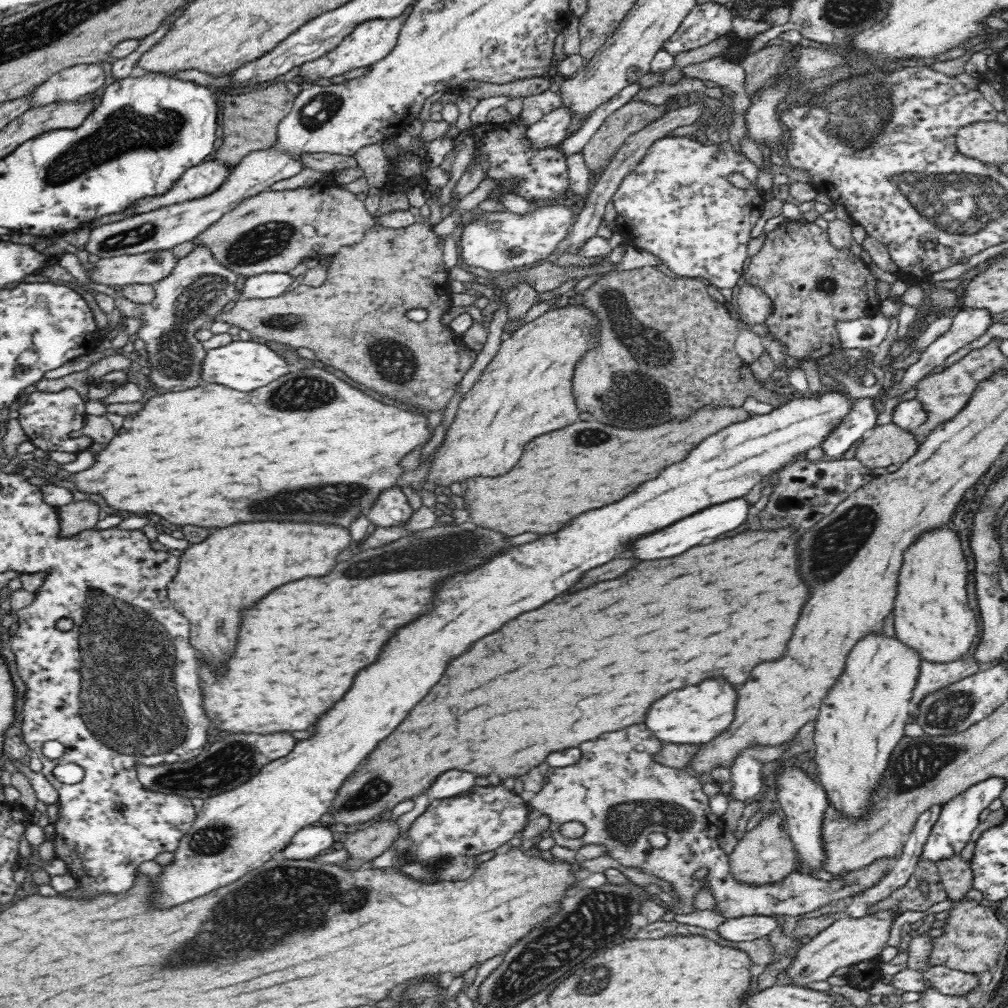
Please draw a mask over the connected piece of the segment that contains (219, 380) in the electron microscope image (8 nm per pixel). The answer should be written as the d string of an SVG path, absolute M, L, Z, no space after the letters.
M232 341L220 348L206 349L206 356L200 368L203 382L222 384L224 387L250 392L272 380L288 374L288 362L267 345L256 341Z

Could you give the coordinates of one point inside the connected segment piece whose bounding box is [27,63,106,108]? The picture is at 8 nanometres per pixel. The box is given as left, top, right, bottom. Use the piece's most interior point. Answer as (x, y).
(69, 84)

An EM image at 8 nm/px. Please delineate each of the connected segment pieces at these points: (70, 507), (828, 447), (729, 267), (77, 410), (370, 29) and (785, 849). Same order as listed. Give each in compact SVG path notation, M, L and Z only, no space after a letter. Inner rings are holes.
M78 500L57 508L61 536L74 536L82 530L94 529L98 524L100 508L90 500Z
M874 398L854 399L853 409L834 428L828 438L825 438L821 447L824 455L833 460L843 459L844 453L850 450L850 446L864 438L870 430L876 427L878 412L874 407Z
M694 136L655 140L613 197L617 232L631 246L658 256L677 276L699 278L718 289L734 288L742 282L750 231L765 203L764 192L732 185L728 176L734 172L754 183L759 169L742 152L735 153L728 140L719 147Z
M66 388L61 392L32 392L20 407L18 421L29 441L46 453L74 452L87 450L92 444L89 436L80 430L86 422L86 406L76 390Z
M406 9L400 16L396 16L396 18L391 18L390 20L376 18L358 24L348 36L345 36L343 42L328 55L322 56L318 58L318 60L306 62L301 66L299 76L303 78L303 83L300 85L307 88L310 85L314 85L314 82L316 82L318 78L329 79L332 78L332 76L346 74L348 70L354 70L354 68L370 67L371 64L388 56L396 47L397 39L399 38L404 21L409 15L409 11L410 9Z
M772 811L738 840L734 850L729 854L728 865L730 865L730 873L737 882L760 886L782 882L794 871L794 858L794 849L784 825L784 817L780 812Z

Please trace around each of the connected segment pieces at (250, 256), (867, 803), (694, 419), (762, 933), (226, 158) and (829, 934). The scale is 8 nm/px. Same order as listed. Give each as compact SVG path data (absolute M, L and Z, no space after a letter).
M324 179L314 184L284 190L283 192L263 191L256 196L242 200L220 220L212 223L194 240L195 246L203 244L213 252L213 257L236 274L252 277L264 273L288 273L294 270L304 258L326 257L335 255L342 247L352 246L363 239L364 233L376 224L376 219L366 210L365 203L356 198L356 194L344 189L344 186L330 184Z
M883 632L863 636L848 654L846 668L816 718L811 751L828 802L838 813L863 819L871 809L871 794L877 791L890 755L904 736L922 661L918 651Z
M710 405L704 410L696 411L686 422L666 422L656 428L640 428L640 430L624 430L624 428L610 428L600 422L578 422L568 428L548 432L532 442L526 444L524 454L520 458L520 464L512 468L504 476L496 478L484 478L478 476L476 480L466 480L464 500L466 510L470 512L470 520L474 524L480 524L482 528L490 528L508 536L518 536L524 532L538 532L548 534L560 530L568 520L574 516L608 506L616 500L622 500L626 494L630 494L634 488L638 488L642 482L654 480L660 470L664 470L670 464L676 464L685 460L688 454L696 448L708 436L716 434L719 430L748 420L750 415L742 407L714 407Z
M774 915L742 916L728 918L718 926L717 932L731 942L753 941L767 937L777 926Z
M274 82L263 89L238 95L224 95L222 101L223 139L215 150L214 160L236 166L247 154L264 150L276 144L277 126L280 118L288 116L292 110L295 96L285 84Z
M881 911L862 918L839 915L823 932L804 942L789 964L787 975L794 984L802 987L810 982L827 980L843 966L848 967L879 957L880 952L887 946L892 924L897 917L892 911Z

